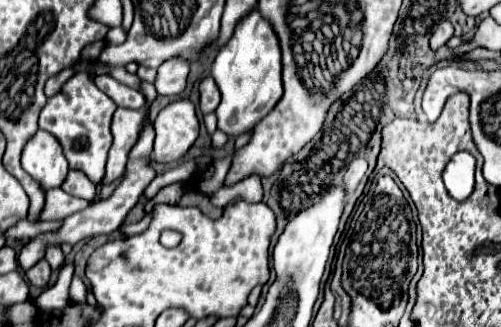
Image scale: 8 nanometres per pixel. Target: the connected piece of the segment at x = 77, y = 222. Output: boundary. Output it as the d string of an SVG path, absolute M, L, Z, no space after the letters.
M149 115L145 117L145 123L143 123L143 131L139 133L139 139L137 143L133 145L133 149L129 151L129 159L127 159L127 167L125 167L125 175L121 179L121 183L115 187L113 195L105 201L99 201L99 203L93 203L91 207L85 207L83 211L77 211L73 215L69 215L65 221L63 221L63 227L57 231L57 233L45 233L45 235L39 235L35 239L31 239L23 251L19 253L19 265L21 265L21 271L27 271L29 267L33 267L33 263L37 263L39 259L43 259L43 251L45 251L45 245L47 243L55 243L59 245L61 241L67 241L71 245L75 245L77 241L83 241L87 237L97 237L97 235L109 235L113 233L115 229L121 227L121 223L125 221L125 217L129 215L129 211L135 207L135 203L139 201L141 193L145 191L145 187L155 179L155 171L151 167L151 153L153 153L153 137L155 137L155 131L153 131L153 123L149 119Z

